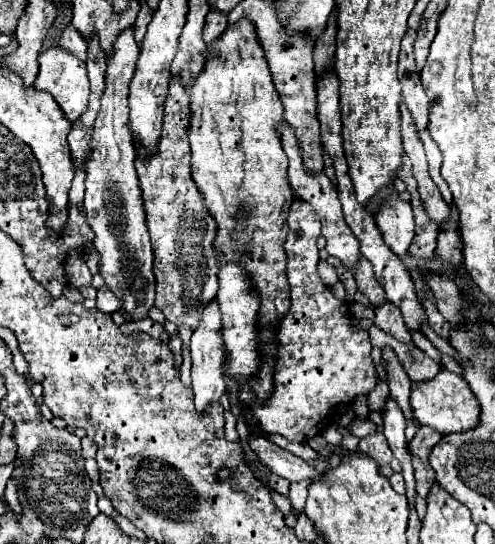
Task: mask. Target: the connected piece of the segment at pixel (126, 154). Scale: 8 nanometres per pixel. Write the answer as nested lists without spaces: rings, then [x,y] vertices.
[[[127,28],[123,34],[117,36],[115,40],[115,56],[107,62],[107,74],[105,74],[105,94],[101,98],[101,112],[99,118],[95,120],[93,126],[93,138],[91,138],[91,148],[93,154],[87,160],[85,172],[85,214],[87,214],[87,224],[91,226],[95,238],[93,244],[99,252],[99,272],[105,278],[105,284],[119,294],[123,306],[121,312],[125,312],[131,322],[143,320],[149,316],[149,310],[155,300],[155,274],[153,274],[153,248],[149,242],[149,232],[145,224],[145,210],[143,210],[143,200],[141,200],[141,188],[135,172],[135,158],[137,150],[131,142],[131,132],[127,128],[127,118],[129,118],[129,106],[127,106],[127,96],[129,96],[129,82],[135,72],[135,64],[139,58],[139,48],[133,40],[133,28]]]

